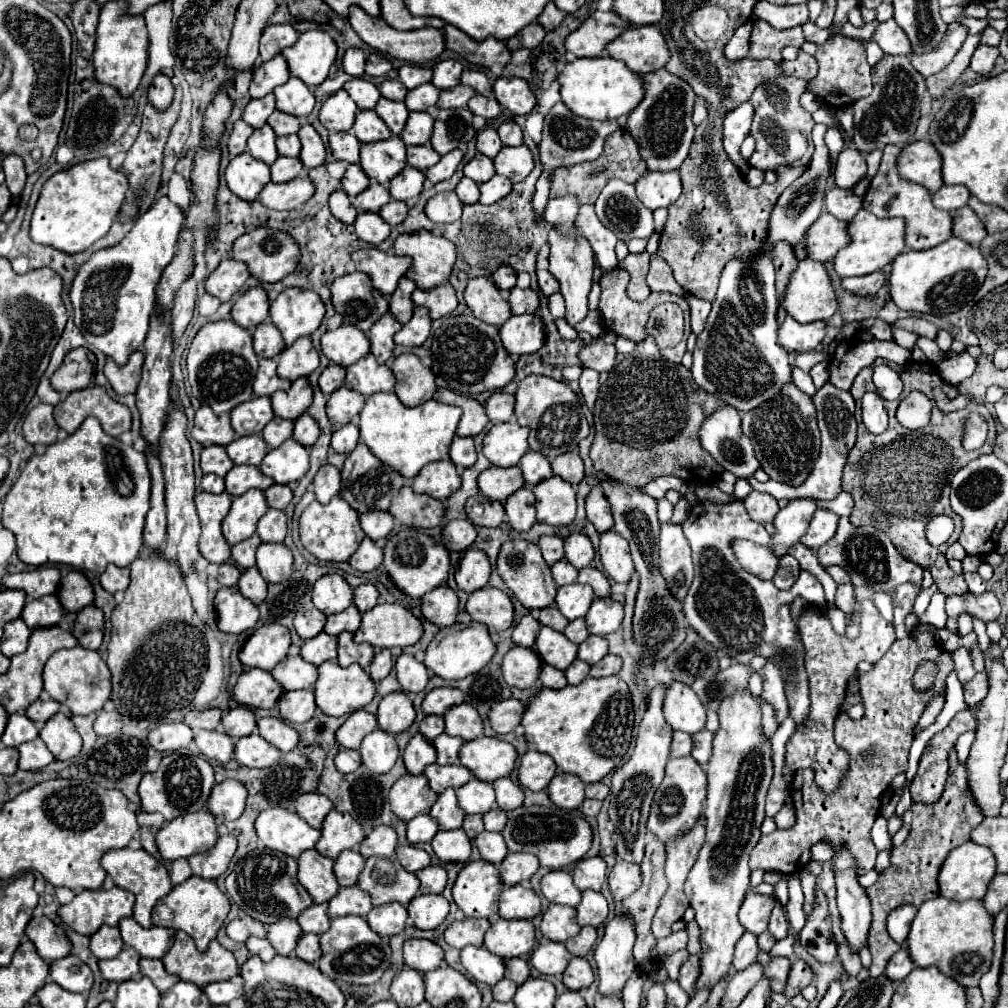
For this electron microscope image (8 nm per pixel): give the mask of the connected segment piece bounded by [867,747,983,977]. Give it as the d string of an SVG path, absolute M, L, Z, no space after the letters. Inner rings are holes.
M955 747L949 755L949 777L947 777L941 799L933 805L913 802L911 812L913 815L911 831L909 831L907 841L903 841L903 845L899 845L899 847L893 847L891 867L887 867L879 875L879 881L867 889L867 895L869 895L871 905L873 905L873 923L869 929L869 949L873 955L871 977L881 975L889 963L889 957L901 949L889 937L889 933L885 929L887 915L901 905L917 905L919 907L921 903L939 897L937 875L941 871L941 863L947 859L949 851L967 843L971 839L971 831L983 821L983 815L977 809L977 805L973 803L973 797L971 797L969 787L967 787L965 765L957 763ZM901 855L903 855L905 865L901 865Z

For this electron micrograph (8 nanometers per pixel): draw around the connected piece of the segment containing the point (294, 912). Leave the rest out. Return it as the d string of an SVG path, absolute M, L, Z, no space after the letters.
M257 849L243 857L243 861L237 861L227 875L227 893L239 907L245 909L249 917L261 921L263 925L275 923L283 917L299 917L313 905L311 895L297 881L297 861L271 849Z

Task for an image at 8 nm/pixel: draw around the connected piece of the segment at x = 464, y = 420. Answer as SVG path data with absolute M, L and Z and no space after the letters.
M437 389L435 397L443 403L457 405L457 407L463 409L463 417L461 417L459 427L457 427L459 437L475 437L485 429L485 425L489 421L487 413L485 413L485 407L479 401L475 401L473 397L459 395L459 393L449 391L449 389Z

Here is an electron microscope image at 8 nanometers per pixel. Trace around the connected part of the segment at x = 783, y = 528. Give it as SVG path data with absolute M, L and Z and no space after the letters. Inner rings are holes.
M791 499L783 509L779 509L773 525L775 525L775 535L773 535L773 553L777 557L783 557L787 547L795 545L801 535L807 531L811 517L817 509L815 499Z

